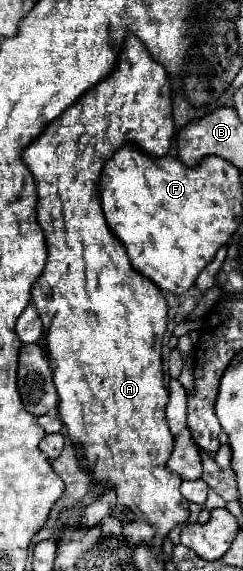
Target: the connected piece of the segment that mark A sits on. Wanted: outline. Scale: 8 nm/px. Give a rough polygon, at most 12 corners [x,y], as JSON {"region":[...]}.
{"region":[[116,68],[22,150],[48,260],[32,287],[58,416],[154,550],[168,306],[106,224],[122,144],[172,148],[170,76]]}

